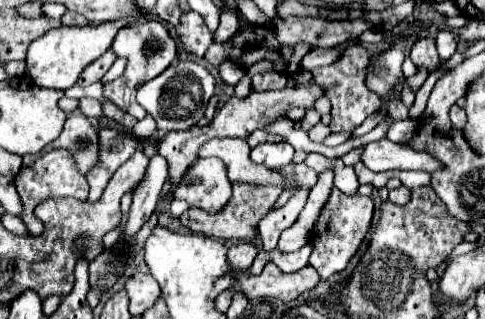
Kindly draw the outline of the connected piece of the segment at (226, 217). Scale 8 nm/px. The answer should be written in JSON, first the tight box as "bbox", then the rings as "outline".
{"bbox":[179,183,281,241],"outline":[[[233,183],[233,197],[227,203],[227,207],[223,211],[219,211],[217,215],[207,215],[205,211],[191,207],[179,219],[193,233],[203,233],[207,237],[215,237],[215,239],[223,239],[223,241],[229,241],[229,239],[233,239],[233,241],[237,241],[237,239],[253,241],[253,239],[257,239],[257,233],[259,233],[259,229],[257,229],[259,221],[273,211],[273,205],[279,199],[279,195],[281,195],[281,187],[261,187],[261,185]]]}

